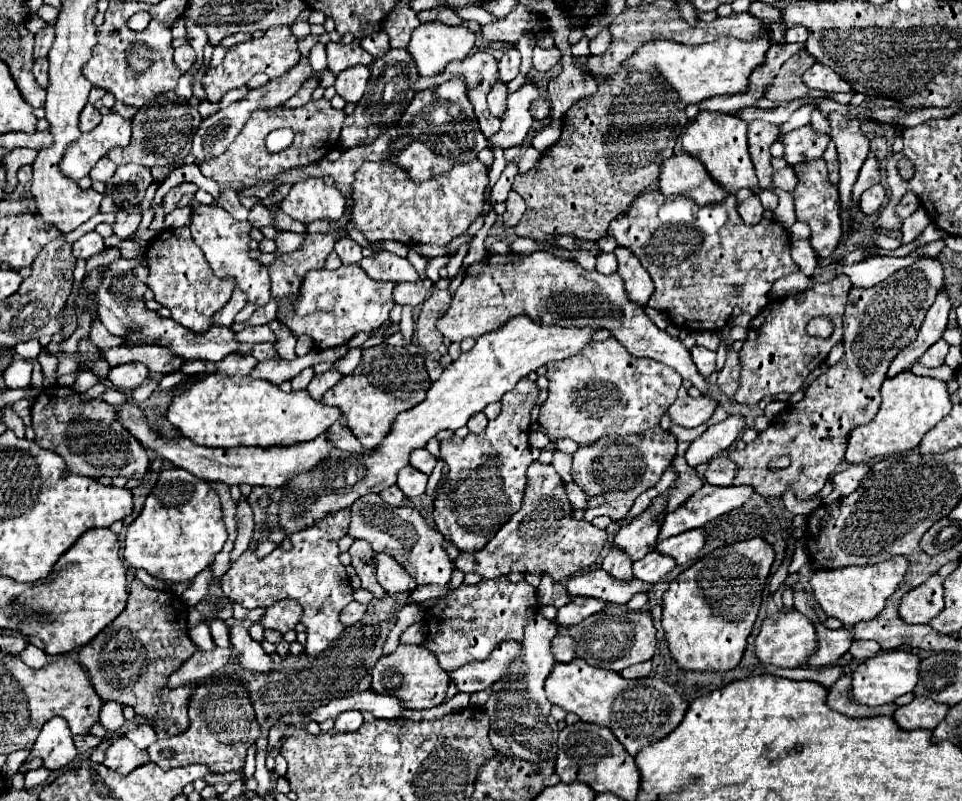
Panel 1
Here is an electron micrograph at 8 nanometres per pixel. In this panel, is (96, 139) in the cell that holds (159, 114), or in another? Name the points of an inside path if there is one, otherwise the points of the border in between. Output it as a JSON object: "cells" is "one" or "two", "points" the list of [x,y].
{"cells":"two","points":[[107,156],[107,154],[113,148],[124,148],[130,144],[132,136],[131,124],[133,118]]}

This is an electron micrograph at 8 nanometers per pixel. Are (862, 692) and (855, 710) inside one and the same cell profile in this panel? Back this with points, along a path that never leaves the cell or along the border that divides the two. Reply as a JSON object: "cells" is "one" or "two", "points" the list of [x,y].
{"cells":"two","points":[[850,671],[852,686],[851,694],[854,698],[854,701],[857,701],[860,705],[867,705],[868,707],[886,706],[887,704],[894,702]]}

